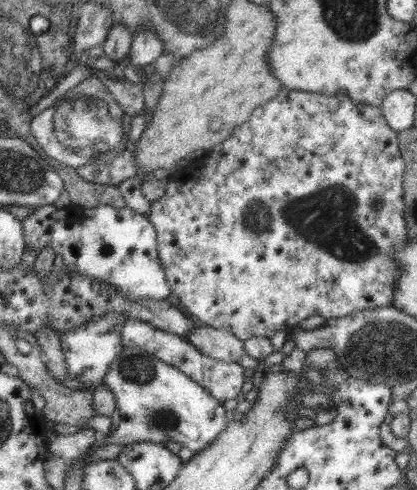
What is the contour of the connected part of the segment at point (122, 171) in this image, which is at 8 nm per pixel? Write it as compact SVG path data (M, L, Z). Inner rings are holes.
M88 77L68 90L61 98L31 119L32 136L39 143L39 150L51 160L62 162L76 169L85 181L119 186L126 178L138 175L134 153L125 150L125 140L131 130L131 116L125 114L98 77Z

